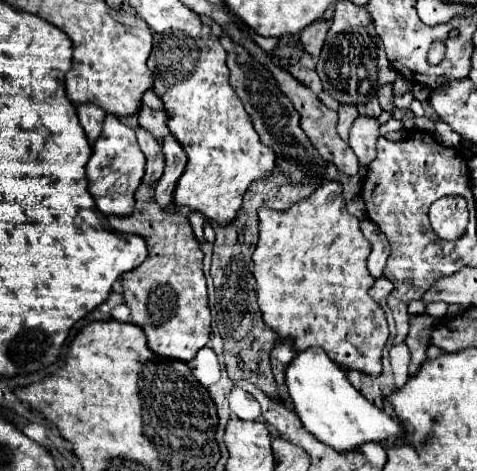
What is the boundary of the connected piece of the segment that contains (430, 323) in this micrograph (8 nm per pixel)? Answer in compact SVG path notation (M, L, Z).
M412 316L410 318L410 332L404 340L404 344L410 350L410 372L408 376L414 376L422 362L426 360L426 348L430 342L430 332L434 328L434 318L432 316Z

